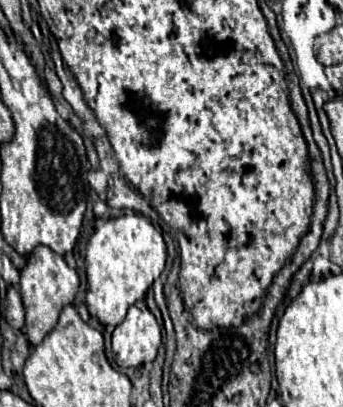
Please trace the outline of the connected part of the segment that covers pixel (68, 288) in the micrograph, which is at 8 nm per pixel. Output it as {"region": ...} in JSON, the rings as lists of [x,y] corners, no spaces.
{"region":[[[39,245],[31,253],[25,269],[21,271],[21,283],[19,283],[19,293],[23,297],[25,317],[27,317],[25,335],[27,335],[27,341],[31,347],[37,347],[55,329],[61,309],[69,303],[73,303],[77,289],[79,289],[77,271],[71,269],[61,255],[53,253],[49,247],[43,247],[43,245]]]}

